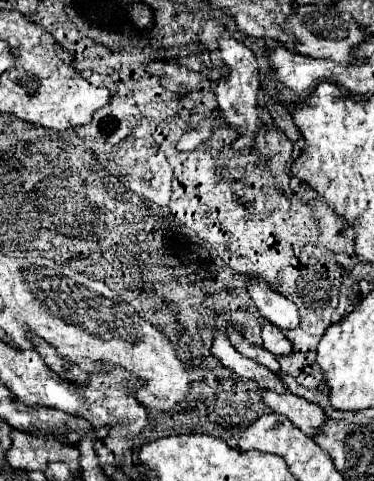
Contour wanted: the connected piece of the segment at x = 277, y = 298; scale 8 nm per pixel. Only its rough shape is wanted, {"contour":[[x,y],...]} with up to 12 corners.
{"contour":[[263,280],[247,284],[261,316],[283,332],[299,326],[297,306]]}

